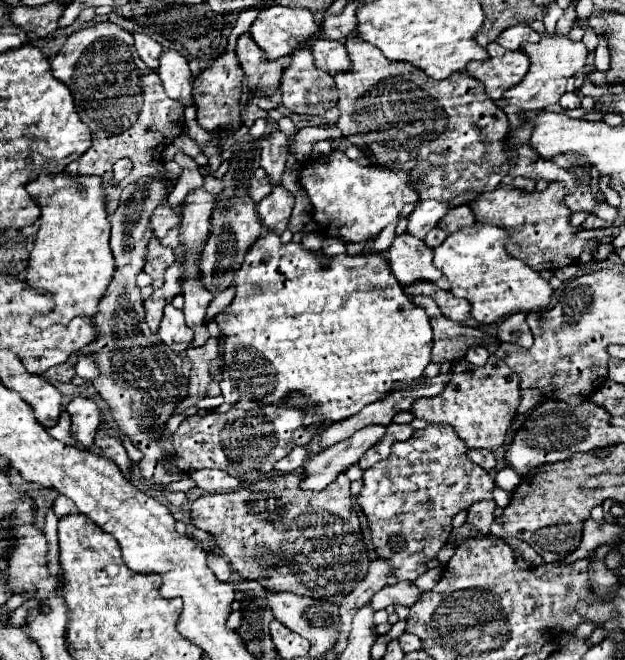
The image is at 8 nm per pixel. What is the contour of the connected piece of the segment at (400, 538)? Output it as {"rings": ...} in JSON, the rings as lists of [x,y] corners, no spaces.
{"rings":[[[427,426],[415,430],[413,436],[405,442],[395,442],[391,446],[389,458],[377,462],[363,472],[363,488],[357,494],[357,504],[369,520],[373,548],[379,558],[389,560],[393,576],[397,580],[417,580],[427,572],[427,562],[437,556],[437,552],[447,544],[451,534],[453,516],[469,510],[471,504],[481,500],[491,500],[495,482],[487,470],[467,458],[467,446],[451,428],[447,426]]]}

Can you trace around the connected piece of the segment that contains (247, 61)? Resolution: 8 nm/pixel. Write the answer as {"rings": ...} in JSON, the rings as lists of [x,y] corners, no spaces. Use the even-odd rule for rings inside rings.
{"rings":[[[249,34],[239,36],[235,54],[237,54],[239,66],[245,72],[249,92],[253,92],[253,94],[263,92],[263,96],[267,96],[267,98],[273,96],[275,90],[279,88],[279,80],[281,80],[285,62],[281,58],[273,60],[273,62],[263,60],[263,54],[259,52],[257,44],[249,38]]]}

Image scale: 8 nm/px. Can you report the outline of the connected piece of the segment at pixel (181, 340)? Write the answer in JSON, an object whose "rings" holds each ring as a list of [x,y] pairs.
{"rings":[[[171,304],[165,306],[165,314],[163,314],[163,320],[161,320],[157,334],[159,334],[161,342],[167,344],[175,354],[185,352],[193,340],[193,332],[185,324],[183,312],[173,308]]]}

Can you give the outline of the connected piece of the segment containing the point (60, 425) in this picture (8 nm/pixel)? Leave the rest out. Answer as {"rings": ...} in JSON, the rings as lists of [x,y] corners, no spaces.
{"rings":[[[62,411],[59,417],[59,422],[53,426],[53,428],[49,428],[47,432],[53,436],[53,438],[57,438],[57,440],[61,440],[61,442],[69,445],[81,446],[79,442],[74,441],[73,436],[70,435],[70,427],[71,427],[71,418],[67,416],[67,411]]]}

